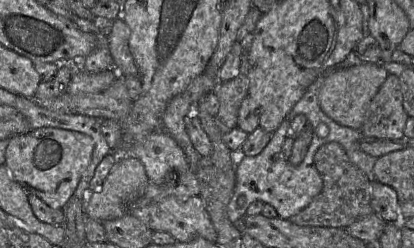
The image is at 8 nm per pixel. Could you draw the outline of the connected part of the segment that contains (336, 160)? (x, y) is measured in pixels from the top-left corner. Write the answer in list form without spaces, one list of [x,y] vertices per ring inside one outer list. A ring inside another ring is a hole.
[[[337,142],[323,144],[314,155],[314,165],[323,180],[323,189],[298,214],[288,219],[298,226],[346,228],[373,213],[368,177],[348,158]]]

